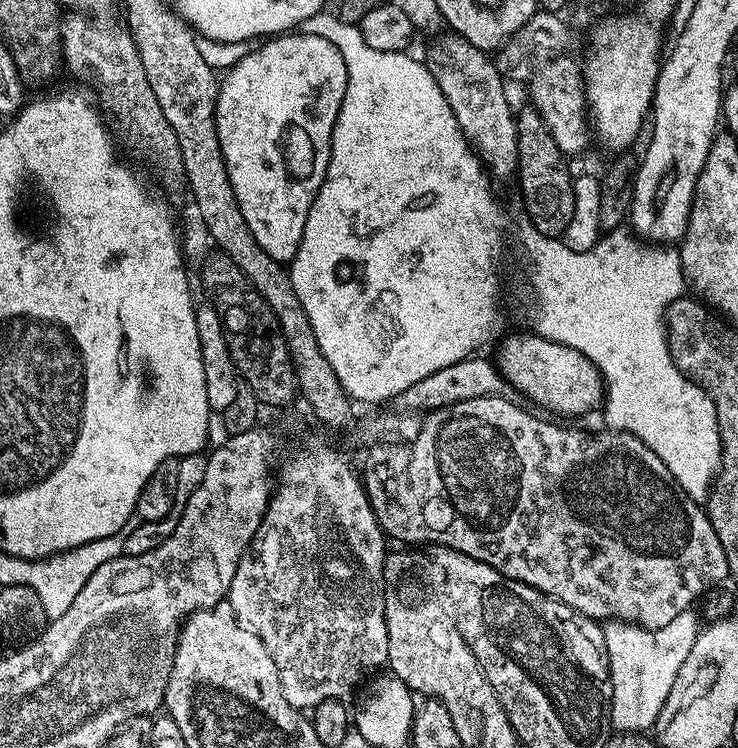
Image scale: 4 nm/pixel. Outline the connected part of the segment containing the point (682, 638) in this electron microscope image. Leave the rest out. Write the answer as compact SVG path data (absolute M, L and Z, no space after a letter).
M689 610L678 614L678 618L670 618L666 626L661 628L643 628L640 624L630 624L627 620L610 620L603 625L604 655L608 657L608 673L612 679L612 701L608 718L616 732L643 732L655 729L658 714L662 714L662 706L666 706L666 697L674 687L674 678L678 678L678 670L682 670L682 662L690 654L696 641L698 623L695 611Z

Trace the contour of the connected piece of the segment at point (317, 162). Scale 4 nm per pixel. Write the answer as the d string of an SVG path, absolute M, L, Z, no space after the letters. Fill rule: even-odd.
M296 30L291 34L273 36L256 47L249 50L219 81L220 93L216 99L218 142L230 174L230 186L234 186L234 198L238 198L238 206L242 210L242 218L246 218L246 226L250 226L250 234L254 234L258 246L262 246L270 258L287 265L294 254L298 254L310 206L314 206L314 198L326 178L334 122L338 118L342 98L346 98L348 75L346 62L342 62L342 54L338 54L338 46L313 32Z

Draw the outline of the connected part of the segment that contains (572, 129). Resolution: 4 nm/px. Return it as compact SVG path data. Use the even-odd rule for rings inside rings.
M568 54L554 55L545 59L532 73L532 77L527 81L528 96L531 107L538 110L538 114L542 114L542 122L546 122L546 126L550 130L550 134L554 134L554 142L558 142L558 150L562 150L565 157L580 156L588 148L588 143L593 143L594 133L590 127L588 118L588 99L584 93L584 74L579 63L576 64L571 60Z

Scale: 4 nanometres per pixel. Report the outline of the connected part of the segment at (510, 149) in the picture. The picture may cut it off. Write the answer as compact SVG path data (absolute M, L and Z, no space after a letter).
M444 35L433 39L437 40L426 55L428 69L438 82L446 102L450 102L450 110L454 110L454 118L464 139L472 145L489 177L493 181L508 180L511 176L513 179L518 172L518 142L514 108L508 105L508 96L504 93L505 77L490 59L489 53L475 48L458 35Z

